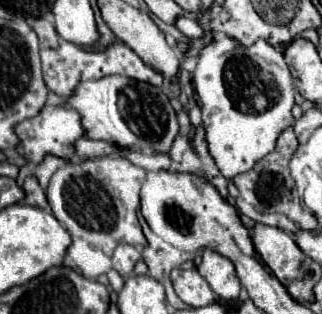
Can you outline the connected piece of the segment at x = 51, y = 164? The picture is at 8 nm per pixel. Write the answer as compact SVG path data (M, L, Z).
M48 154L48 156L44 156L44 160L42 160L40 164L32 166L32 176L36 176L36 178L38 178L38 182L40 182L40 186L42 186L42 188L46 188L46 186L48 186L50 176L52 176L60 166L64 166L64 164L66 164L66 160L64 160L64 158Z

